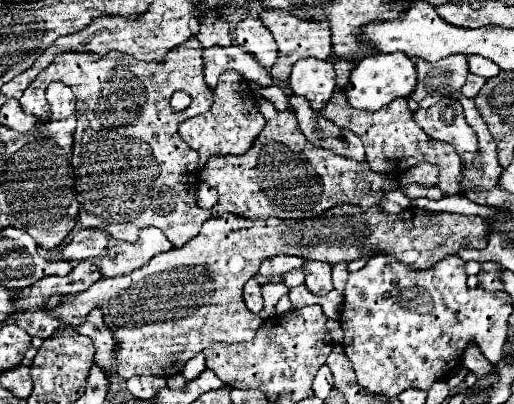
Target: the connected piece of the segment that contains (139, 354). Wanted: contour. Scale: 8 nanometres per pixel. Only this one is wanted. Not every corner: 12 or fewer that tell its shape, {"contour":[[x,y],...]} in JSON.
{"contour":[[338,206],[222,214],[148,264],[44,304],[100,308],[116,374],[174,376],[262,318],[242,286],[282,252],[430,268],[488,220]]}

